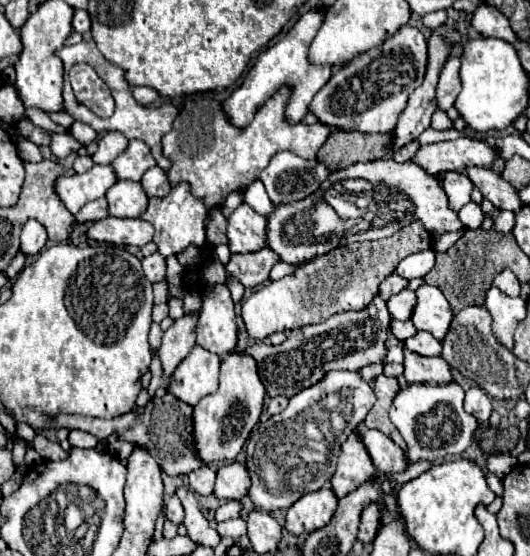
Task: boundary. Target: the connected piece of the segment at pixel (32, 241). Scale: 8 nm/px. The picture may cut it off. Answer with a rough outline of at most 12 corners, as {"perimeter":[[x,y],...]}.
{"perimeter":[[28,220],[20,234],[20,252],[38,254],[46,246],[46,230]]}

